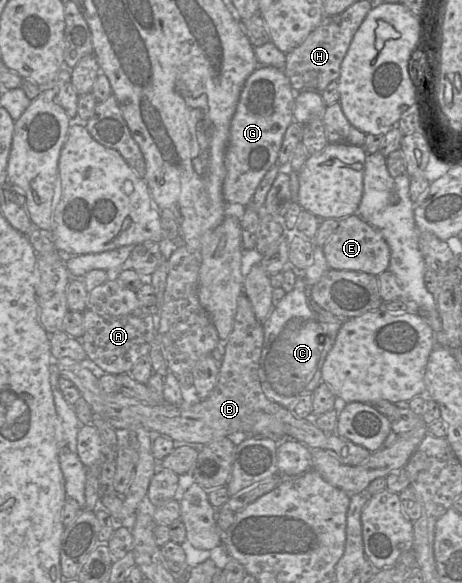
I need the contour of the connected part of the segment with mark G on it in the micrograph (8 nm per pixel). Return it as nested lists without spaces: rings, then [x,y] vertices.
[[[260,65],[244,82],[225,152],[222,192],[226,205],[249,205],[266,173],[276,165],[284,134],[294,121],[295,99],[296,93],[283,69]]]

